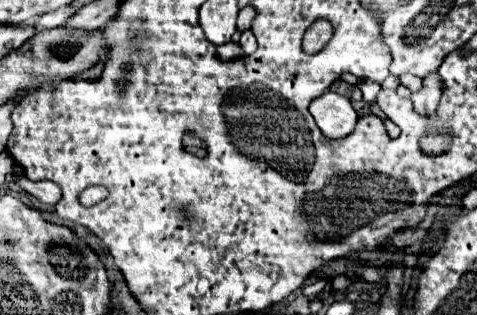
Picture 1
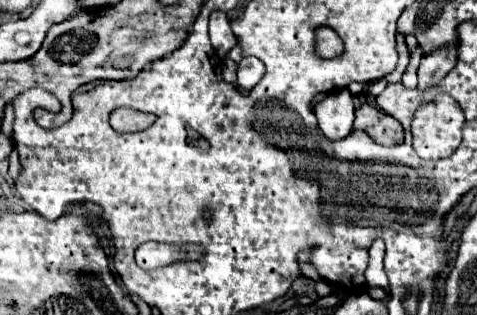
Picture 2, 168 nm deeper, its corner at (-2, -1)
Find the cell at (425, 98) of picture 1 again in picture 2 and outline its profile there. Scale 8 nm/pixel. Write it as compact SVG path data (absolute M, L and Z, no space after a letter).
M439 49L425 55L417 71L419 75L417 89L425 93L431 87L435 87L455 67L455 63L457 63L457 49Z

